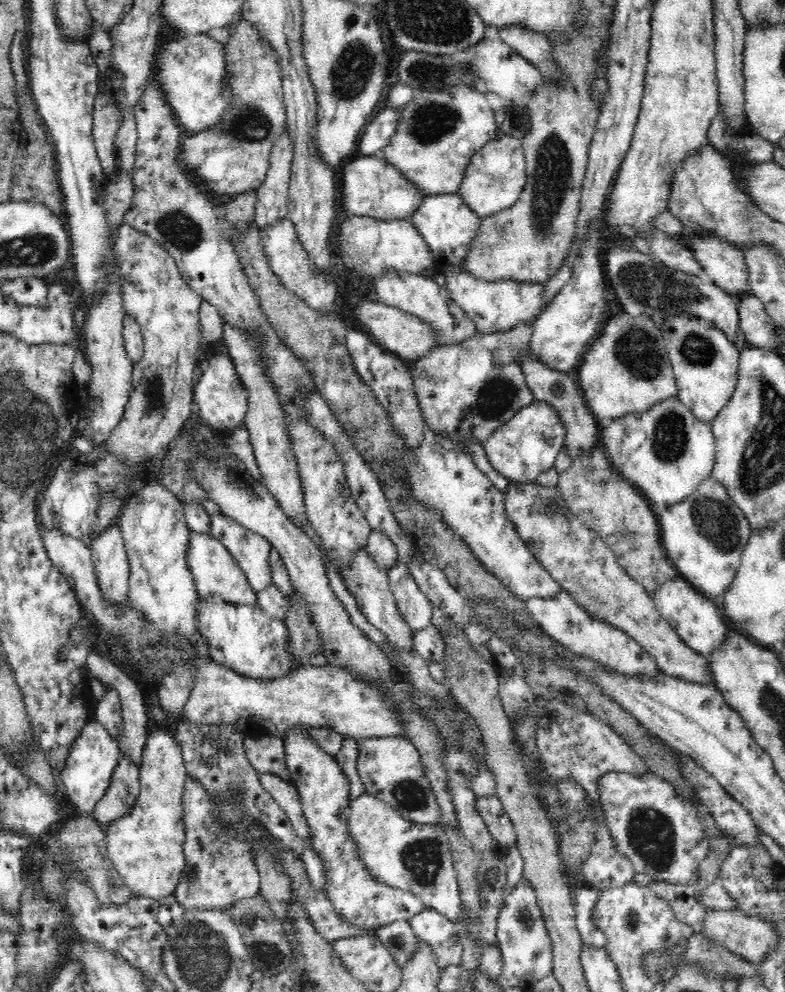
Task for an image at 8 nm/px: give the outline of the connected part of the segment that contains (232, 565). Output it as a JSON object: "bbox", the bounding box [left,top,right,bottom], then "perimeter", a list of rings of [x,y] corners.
{"bbox":[187,532,257,606],"perimeter":[[[191,532],[188,542],[187,562],[189,570],[192,572],[196,591],[202,599],[214,597],[214,599],[220,598],[220,600],[230,604],[257,606],[257,592],[252,588],[246,573],[240,569],[226,546],[210,533]]]}

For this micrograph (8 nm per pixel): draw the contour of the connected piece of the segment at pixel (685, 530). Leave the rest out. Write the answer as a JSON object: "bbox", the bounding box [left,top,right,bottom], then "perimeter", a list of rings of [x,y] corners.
{"bbox":[657,476,753,600],"perimeter":[[[710,476],[689,498],[668,506],[657,518],[663,549],[679,576],[711,600],[723,595],[740,569],[744,547],[753,533],[726,488]]]}

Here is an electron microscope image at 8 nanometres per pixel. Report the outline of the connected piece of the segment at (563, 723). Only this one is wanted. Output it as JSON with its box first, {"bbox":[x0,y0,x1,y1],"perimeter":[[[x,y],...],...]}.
{"bbox":[536,701,649,799],"perimeter":[[[548,701],[539,712],[536,740],[544,774],[551,782],[574,779],[593,799],[598,799],[598,779],[610,771],[624,771],[634,776],[649,774],[645,760],[607,723],[598,717],[560,701]]]}

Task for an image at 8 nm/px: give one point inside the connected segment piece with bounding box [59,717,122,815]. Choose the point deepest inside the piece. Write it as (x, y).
(87, 772)

